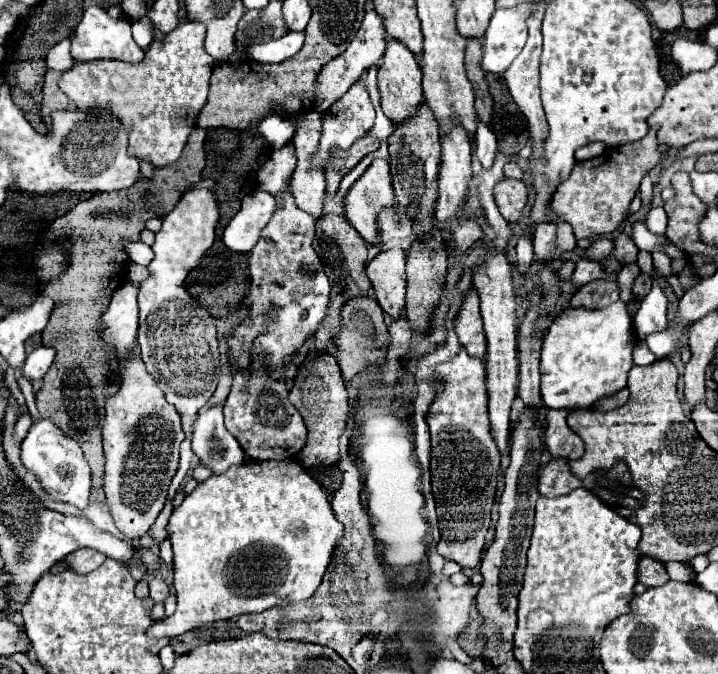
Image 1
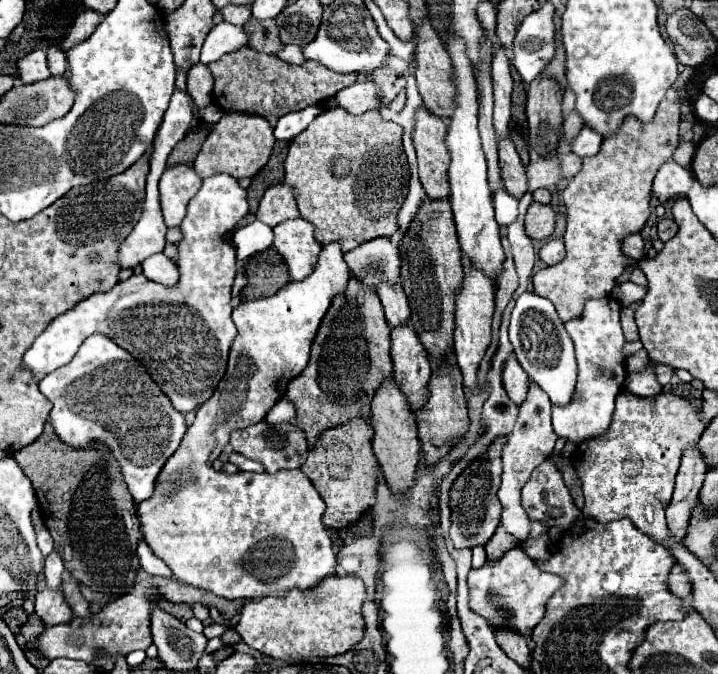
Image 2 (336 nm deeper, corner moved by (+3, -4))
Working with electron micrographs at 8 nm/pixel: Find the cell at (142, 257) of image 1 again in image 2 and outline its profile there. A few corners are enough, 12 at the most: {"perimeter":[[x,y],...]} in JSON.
{"perimeter":[[164,253],[148,257],[142,273],[150,281],[176,285],[178,271]]}

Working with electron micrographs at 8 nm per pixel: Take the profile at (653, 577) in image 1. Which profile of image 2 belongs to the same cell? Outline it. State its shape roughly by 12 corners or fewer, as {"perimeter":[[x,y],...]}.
{"perimeter":[[674,565],[668,575],[670,593],[680,599],[690,595],[688,577]]}

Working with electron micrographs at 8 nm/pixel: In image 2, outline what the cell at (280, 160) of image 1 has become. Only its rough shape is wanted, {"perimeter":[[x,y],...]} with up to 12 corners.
{"perimeter":[[302,217],[274,227],[274,249],[292,279],[308,277],[320,253]]}

